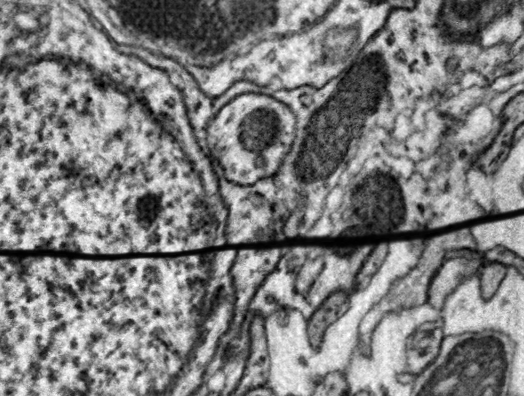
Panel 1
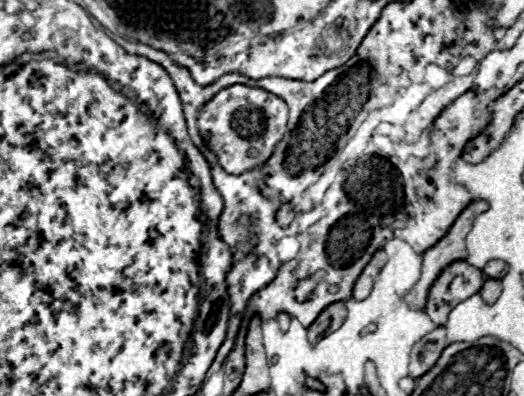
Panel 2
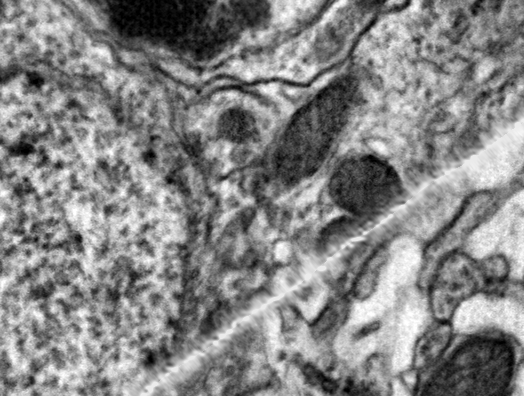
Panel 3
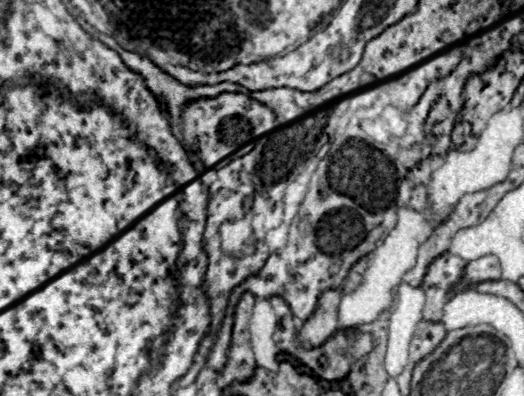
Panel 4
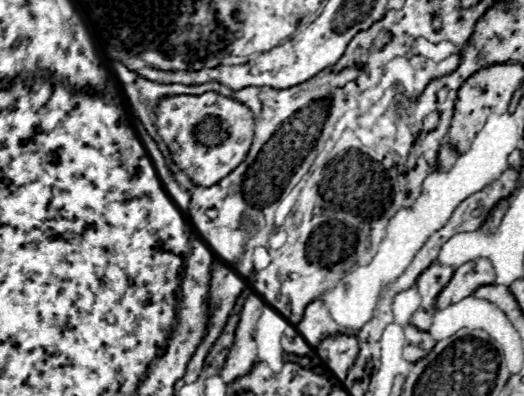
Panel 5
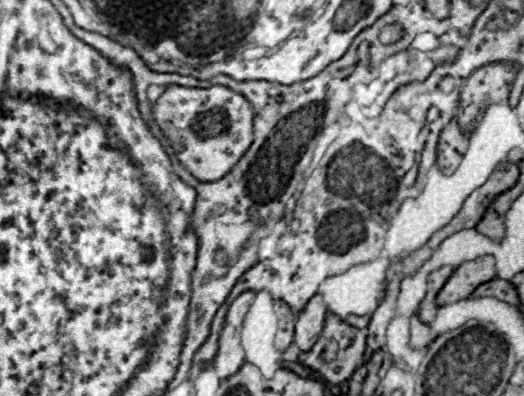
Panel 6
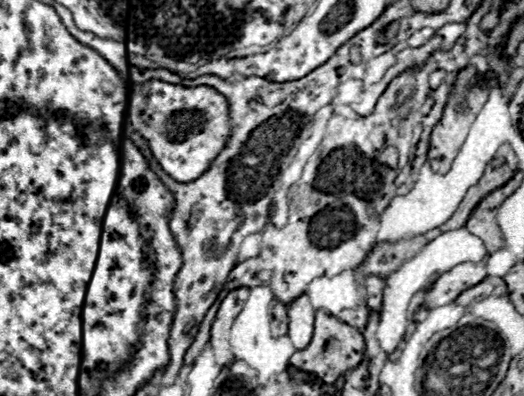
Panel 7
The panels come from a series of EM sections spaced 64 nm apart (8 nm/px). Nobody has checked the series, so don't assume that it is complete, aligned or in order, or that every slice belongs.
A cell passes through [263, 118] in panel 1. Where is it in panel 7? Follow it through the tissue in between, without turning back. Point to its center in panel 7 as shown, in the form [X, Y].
[187, 127]

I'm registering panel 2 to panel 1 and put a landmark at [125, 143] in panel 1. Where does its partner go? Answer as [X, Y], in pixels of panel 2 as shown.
[124, 134]

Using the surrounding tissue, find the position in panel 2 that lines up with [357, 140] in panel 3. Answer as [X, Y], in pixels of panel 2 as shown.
[361, 136]

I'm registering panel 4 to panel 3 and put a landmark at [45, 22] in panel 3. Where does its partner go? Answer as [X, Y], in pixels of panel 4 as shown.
[51, 22]

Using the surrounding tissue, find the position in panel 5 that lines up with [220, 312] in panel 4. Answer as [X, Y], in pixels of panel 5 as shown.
[232, 312]

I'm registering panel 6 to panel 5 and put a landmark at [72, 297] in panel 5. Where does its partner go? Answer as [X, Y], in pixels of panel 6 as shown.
[65, 302]

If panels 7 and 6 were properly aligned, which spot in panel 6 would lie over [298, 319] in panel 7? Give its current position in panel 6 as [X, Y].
[302, 319]

